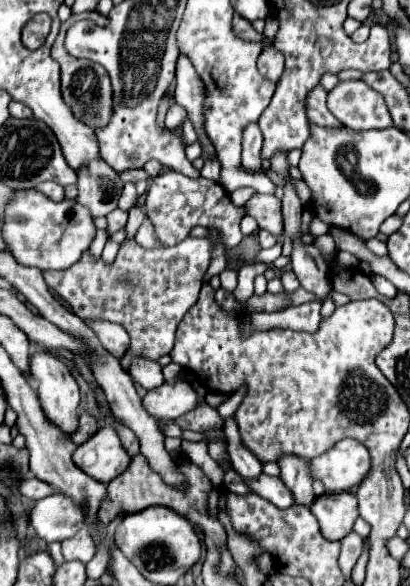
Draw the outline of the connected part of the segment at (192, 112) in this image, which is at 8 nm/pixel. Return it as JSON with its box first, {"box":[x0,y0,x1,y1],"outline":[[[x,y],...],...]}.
{"box":[174,54,214,158],"outline":[[[182,54],[176,62],[176,90],[174,90],[174,100],[186,108],[188,118],[192,120],[198,140],[204,148],[202,158],[210,158],[214,154],[214,148],[202,128],[204,116],[202,116],[202,104],[204,104],[204,82],[196,74],[192,62],[188,62],[186,54]]]}

